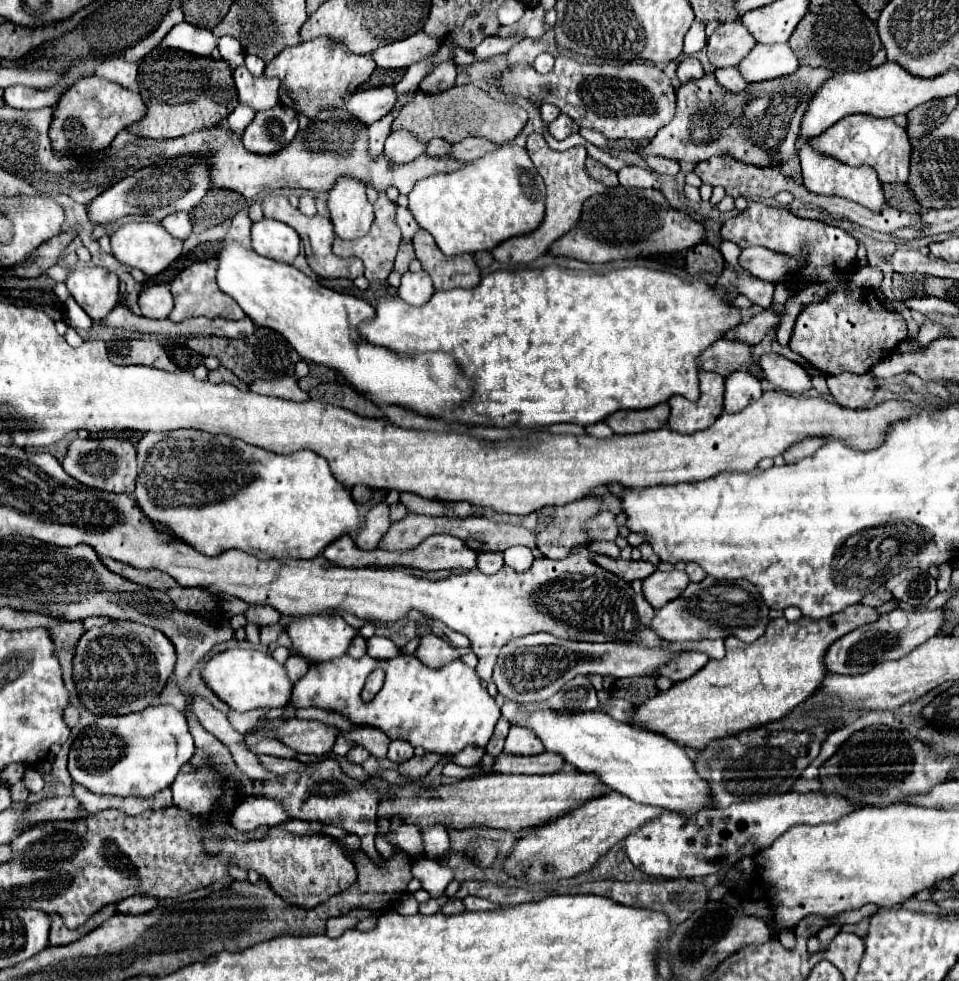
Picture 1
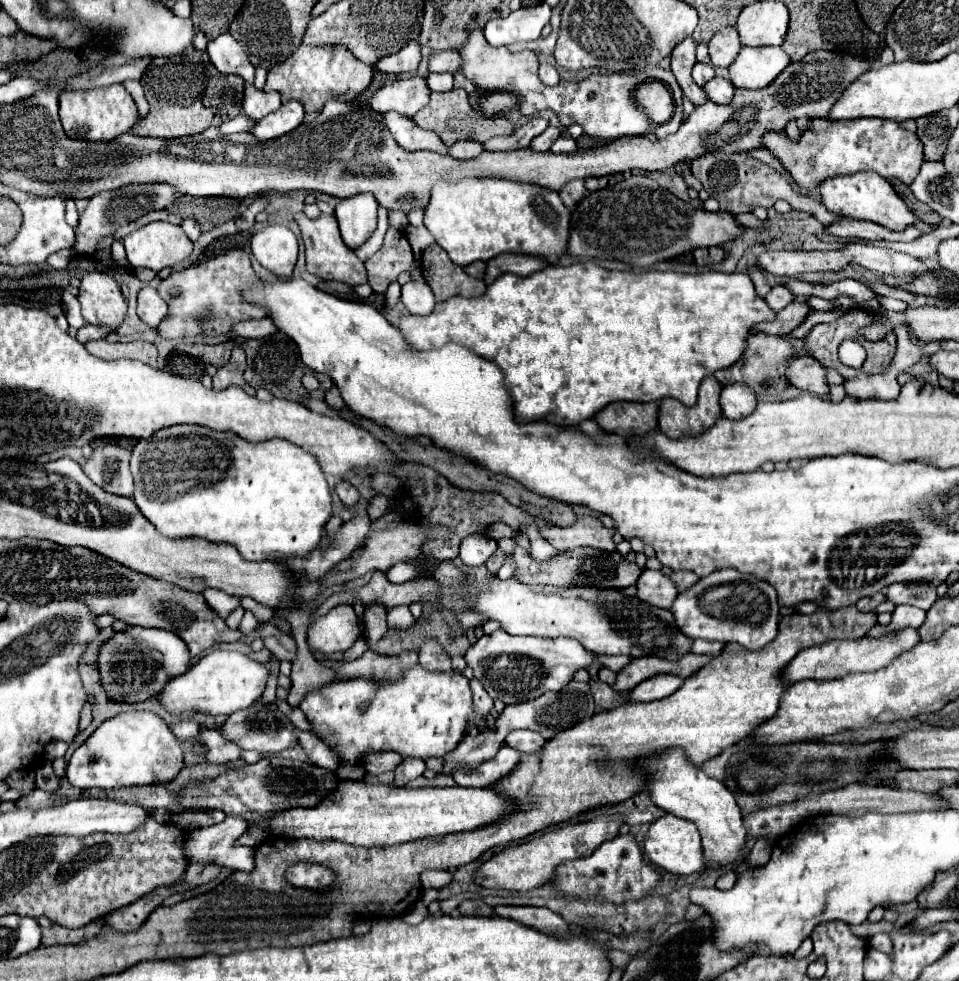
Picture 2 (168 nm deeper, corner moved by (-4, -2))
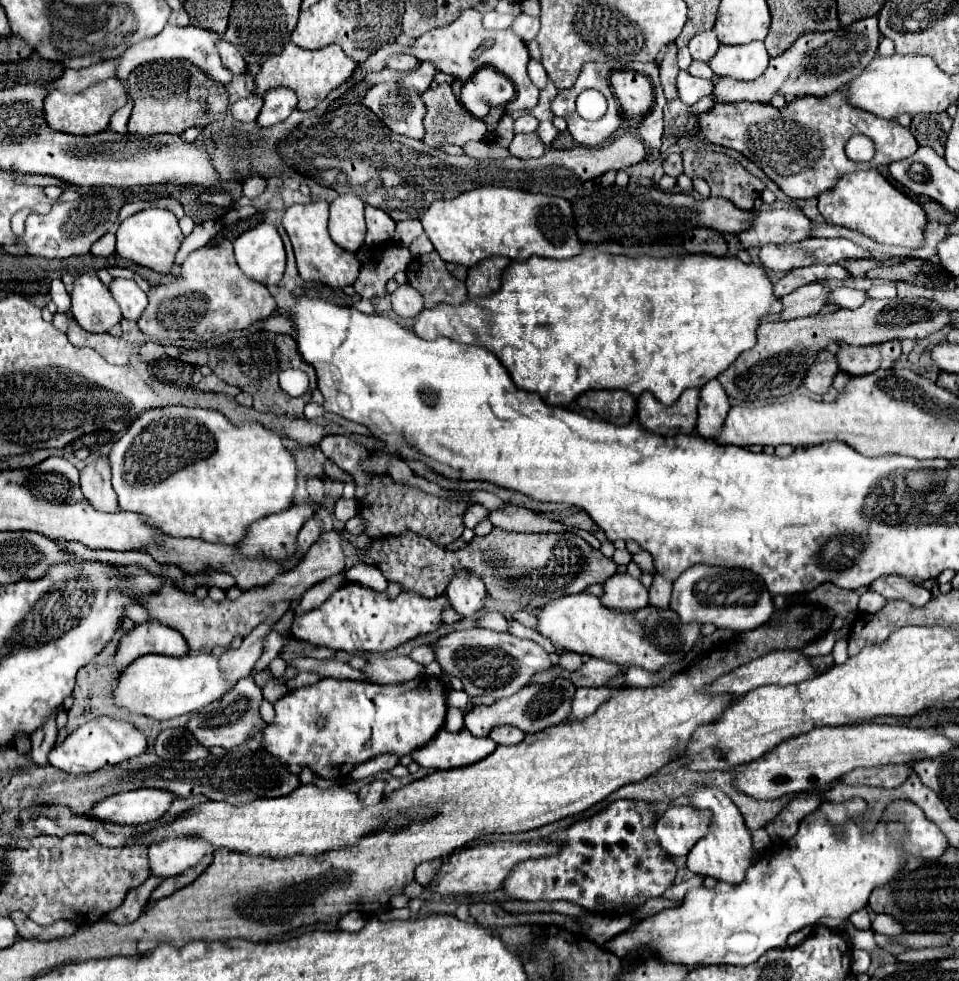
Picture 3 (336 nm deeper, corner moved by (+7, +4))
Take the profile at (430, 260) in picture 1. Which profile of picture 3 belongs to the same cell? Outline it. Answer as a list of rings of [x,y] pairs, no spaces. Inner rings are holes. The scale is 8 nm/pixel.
[[[435,250],[409,262],[407,282],[421,292],[425,308],[433,308],[439,302],[461,304],[467,300],[465,284],[447,270],[445,262]]]

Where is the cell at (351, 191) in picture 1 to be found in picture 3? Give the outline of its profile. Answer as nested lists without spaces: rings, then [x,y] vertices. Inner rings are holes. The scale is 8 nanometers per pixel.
[[[341,194],[331,202],[329,234],[333,242],[349,252],[357,252],[365,240],[365,202],[357,194]]]

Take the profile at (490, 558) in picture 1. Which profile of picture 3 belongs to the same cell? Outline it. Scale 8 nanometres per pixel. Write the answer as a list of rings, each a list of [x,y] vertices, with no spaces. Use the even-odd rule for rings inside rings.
[[[493,528],[485,538],[475,536],[473,542],[459,552],[439,548],[419,534],[405,532],[391,538],[383,536],[363,550],[363,560],[379,566],[385,572],[385,578],[397,582],[401,590],[415,592],[423,598],[441,596],[453,578],[453,572],[471,570],[483,578],[489,596],[495,600],[531,608],[539,608],[559,596],[583,592],[591,584],[601,584],[617,574],[617,564],[577,534],[515,534],[499,528]]]

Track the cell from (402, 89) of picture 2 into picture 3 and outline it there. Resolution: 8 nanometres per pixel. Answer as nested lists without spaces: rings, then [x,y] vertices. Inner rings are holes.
[[[421,62],[421,64],[417,66],[417,70],[413,70],[413,72],[409,72],[409,74],[403,74],[403,78],[399,78],[397,84],[399,84],[403,90],[409,88],[409,90],[417,90],[417,94],[423,94],[423,92],[429,88],[433,76],[435,76],[433,64]]]

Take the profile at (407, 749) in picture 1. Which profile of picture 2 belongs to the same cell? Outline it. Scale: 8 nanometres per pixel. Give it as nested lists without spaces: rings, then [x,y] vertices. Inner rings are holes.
[[[404,758],[402,764],[394,770],[394,772],[396,772],[396,778],[394,778],[392,786],[394,786],[394,788],[402,788],[402,786],[406,786],[410,780],[422,776],[424,770],[426,770],[424,760],[418,760],[418,758]]]

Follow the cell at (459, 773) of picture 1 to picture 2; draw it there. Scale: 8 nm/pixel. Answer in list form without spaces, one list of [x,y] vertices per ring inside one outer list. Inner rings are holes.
[[[504,744],[494,758],[484,760],[482,764],[478,764],[472,770],[458,768],[452,772],[452,778],[456,780],[458,786],[486,788],[486,786],[492,786],[494,782],[498,782],[500,778],[504,778],[506,774],[510,774],[514,770],[514,766],[518,764],[518,758],[520,758],[520,752],[516,752]]]

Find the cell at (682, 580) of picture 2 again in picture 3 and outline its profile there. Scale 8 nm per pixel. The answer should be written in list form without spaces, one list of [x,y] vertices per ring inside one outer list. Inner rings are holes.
[[[655,574],[651,590],[649,590],[649,604],[657,608],[669,608],[669,598],[671,598],[671,588],[673,582],[663,578],[661,574]]]

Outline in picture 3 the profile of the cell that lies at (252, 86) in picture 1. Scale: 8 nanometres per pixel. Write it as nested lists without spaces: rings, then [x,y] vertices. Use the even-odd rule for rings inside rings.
[[[249,94],[245,98],[239,98],[235,104],[231,104],[231,112],[235,120],[239,122],[255,122],[263,106],[263,98],[257,94]]]

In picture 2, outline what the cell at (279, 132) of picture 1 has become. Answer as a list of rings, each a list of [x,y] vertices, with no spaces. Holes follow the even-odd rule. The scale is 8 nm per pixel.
[[[290,100],[286,104],[280,106],[280,110],[268,114],[266,118],[262,118],[252,134],[258,138],[258,140],[272,140],[272,138],[278,138],[282,134],[288,134],[292,132],[294,128],[298,128],[304,120],[304,108],[298,100]]]

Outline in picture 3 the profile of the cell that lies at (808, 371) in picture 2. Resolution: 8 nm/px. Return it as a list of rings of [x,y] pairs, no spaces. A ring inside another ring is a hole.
[[[823,350],[821,354],[817,354],[817,362],[813,362],[813,366],[809,368],[809,374],[805,376],[803,386],[809,392],[825,394],[837,372],[839,372],[839,368],[835,362],[835,354],[829,350]]]

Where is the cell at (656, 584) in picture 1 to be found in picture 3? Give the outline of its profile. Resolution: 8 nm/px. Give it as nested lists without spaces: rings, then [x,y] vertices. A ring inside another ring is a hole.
[[[617,572],[603,586],[605,594],[601,600],[611,610],[633,612],[649,606],[649,590],[641,584],[641,580],[629,576],[627,572]]]

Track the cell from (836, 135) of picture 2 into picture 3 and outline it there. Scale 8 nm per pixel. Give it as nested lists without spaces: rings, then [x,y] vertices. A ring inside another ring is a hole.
[[[833,92],[823,98],[795,98],[783,110],[757,102],[715,104],[709,112],[699,116],[699,130],[699,138],[745,154],[773,182],[777,182],[787,196],[803,200],[833,188],[833,184],[847,172],[889,166],[909,158],[919,148],[909,128],[903,128],[897,120],[885,120],[871,112],[853,108],[845,100],[843,92]],[[855,134],[863,134],[873,140],[875,156],[869,162],[853,162],[847,158],[845,144]]]

